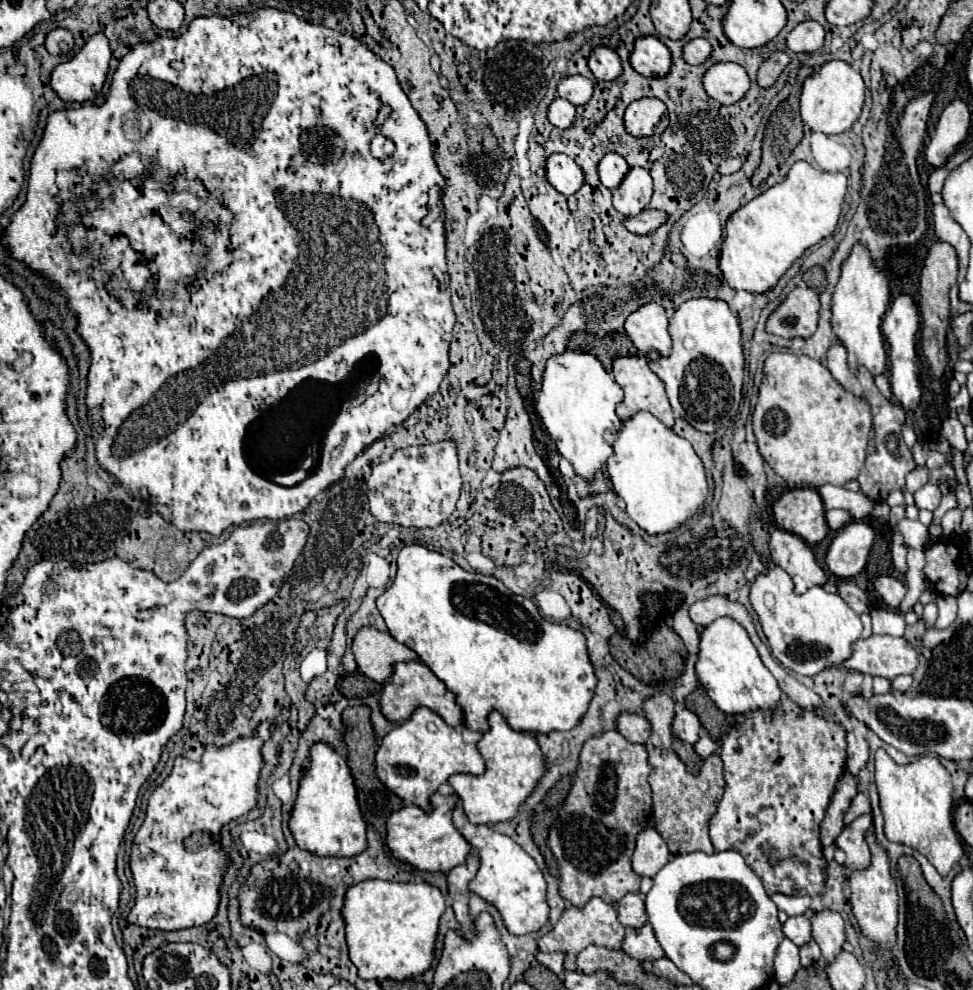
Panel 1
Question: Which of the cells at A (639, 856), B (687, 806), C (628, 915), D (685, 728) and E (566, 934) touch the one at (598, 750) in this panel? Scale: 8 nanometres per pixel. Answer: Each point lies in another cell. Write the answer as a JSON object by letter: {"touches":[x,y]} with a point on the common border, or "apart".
{"A":{"touches":[633,852]},"B":{"touches":[648,777]},"C":{"touches":[626,893]},"D":"apart","E":{"touches":[588,901]}}

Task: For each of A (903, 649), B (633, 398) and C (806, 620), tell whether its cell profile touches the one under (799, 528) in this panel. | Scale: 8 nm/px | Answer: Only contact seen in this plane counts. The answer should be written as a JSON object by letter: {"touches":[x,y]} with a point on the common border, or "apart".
{"A":"apart","B":"apart","C":"apart"}

